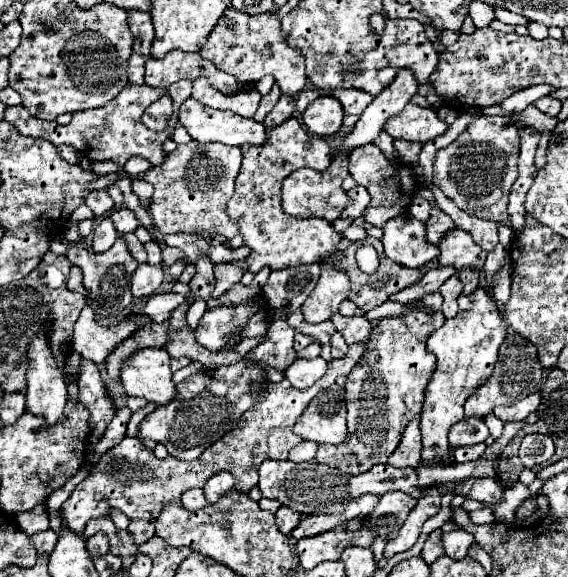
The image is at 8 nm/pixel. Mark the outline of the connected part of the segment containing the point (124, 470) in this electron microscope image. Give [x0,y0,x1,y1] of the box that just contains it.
[63,343,365,533]

